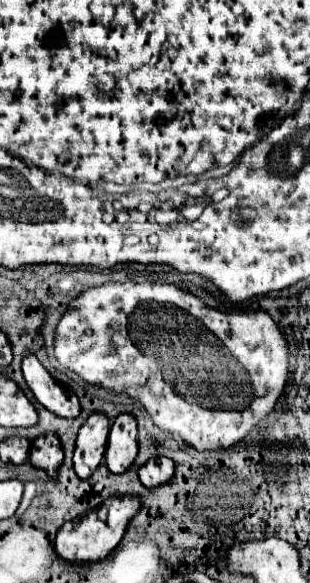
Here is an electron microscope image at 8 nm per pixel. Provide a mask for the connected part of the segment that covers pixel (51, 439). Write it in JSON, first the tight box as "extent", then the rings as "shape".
{"extent":[29,435,63,479],"shape":[[[43,435],[43,437],[37,437],[33,443],[31,443],[31,459],[29,463],[37,469],[43,469],[47,471],[49,477],[57,479],[57,471],[63,463],[63,449],[61,449],[61,443],[55,435]]]}

